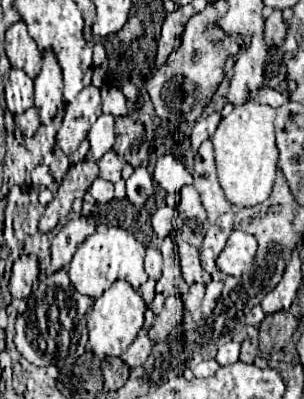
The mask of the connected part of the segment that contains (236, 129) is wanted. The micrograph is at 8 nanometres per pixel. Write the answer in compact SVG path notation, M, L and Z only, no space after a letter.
M246 102L236 106L228 116L224 116L210 138L214 144L218 180L226 198L238 208L250 208L262 204L276 180L279 152L274 144L274 118L276 110L270 106L260 106Z

